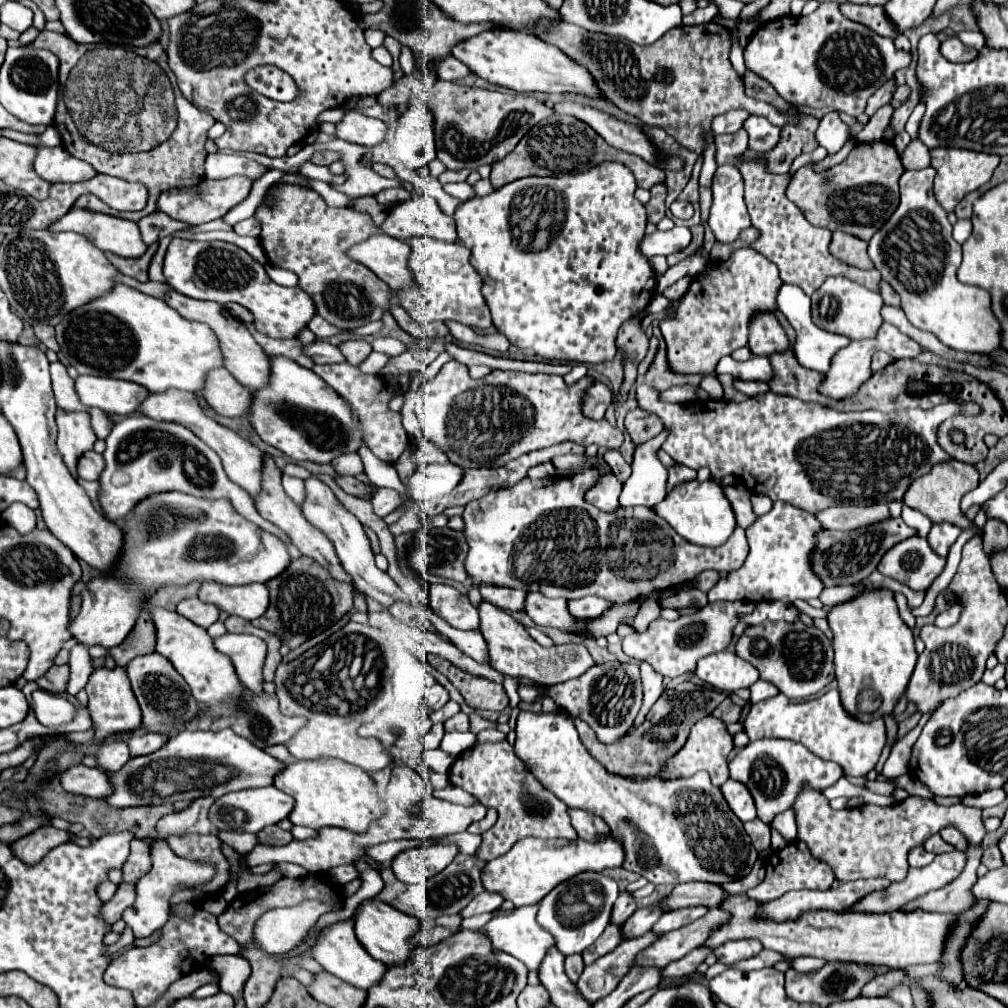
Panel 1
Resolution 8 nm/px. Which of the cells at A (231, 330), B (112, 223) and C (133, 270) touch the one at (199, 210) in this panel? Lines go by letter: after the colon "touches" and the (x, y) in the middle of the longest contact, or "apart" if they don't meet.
A: apart
B: apart
C: apart

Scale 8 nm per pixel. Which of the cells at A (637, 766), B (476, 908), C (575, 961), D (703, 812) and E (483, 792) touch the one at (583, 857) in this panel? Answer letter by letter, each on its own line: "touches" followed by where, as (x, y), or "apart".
A: apart
B: touches (495, 893)
C: apart
D: touches (621, 848)
E: touches (536, 837)

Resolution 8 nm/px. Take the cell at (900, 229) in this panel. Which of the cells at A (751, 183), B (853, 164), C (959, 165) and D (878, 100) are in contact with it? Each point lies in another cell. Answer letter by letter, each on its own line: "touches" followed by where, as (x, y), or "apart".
A: touches (879, 272)
B: touches (896, 206)
C: touches (933, 190)
D: apart

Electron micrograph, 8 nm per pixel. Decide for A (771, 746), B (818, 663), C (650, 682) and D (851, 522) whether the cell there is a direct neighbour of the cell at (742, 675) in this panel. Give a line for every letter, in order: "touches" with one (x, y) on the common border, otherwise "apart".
A: apart
B: touches (749, 662)
C: apart
D: apart

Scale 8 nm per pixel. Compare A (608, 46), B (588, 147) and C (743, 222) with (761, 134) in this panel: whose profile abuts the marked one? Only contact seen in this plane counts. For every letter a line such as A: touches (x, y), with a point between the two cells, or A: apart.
A: touches (766, 119)
B: apart
C: apart

